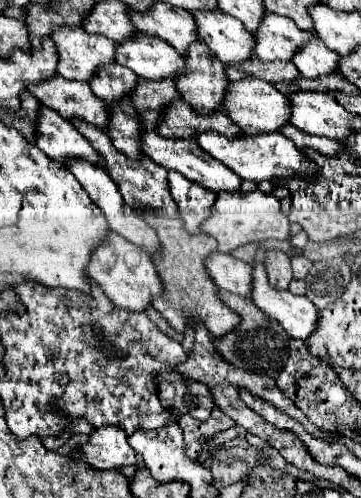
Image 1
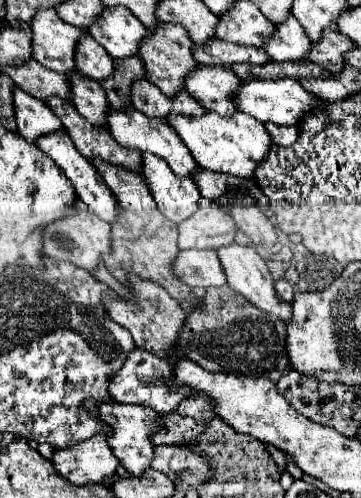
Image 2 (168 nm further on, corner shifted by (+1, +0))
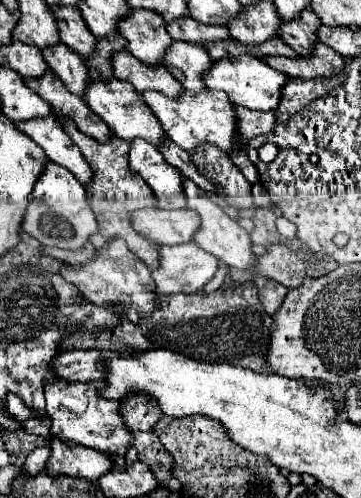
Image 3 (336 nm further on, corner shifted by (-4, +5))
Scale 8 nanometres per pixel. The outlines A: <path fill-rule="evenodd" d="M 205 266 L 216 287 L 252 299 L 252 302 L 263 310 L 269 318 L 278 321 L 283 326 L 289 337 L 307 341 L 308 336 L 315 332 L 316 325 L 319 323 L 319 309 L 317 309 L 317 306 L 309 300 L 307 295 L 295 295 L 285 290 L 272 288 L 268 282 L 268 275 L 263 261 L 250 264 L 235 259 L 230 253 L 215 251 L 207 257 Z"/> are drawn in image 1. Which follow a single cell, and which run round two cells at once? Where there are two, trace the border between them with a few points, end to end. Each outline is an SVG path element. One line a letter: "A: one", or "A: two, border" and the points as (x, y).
A: two, border (251, 264), (252, 281), (251, 298)

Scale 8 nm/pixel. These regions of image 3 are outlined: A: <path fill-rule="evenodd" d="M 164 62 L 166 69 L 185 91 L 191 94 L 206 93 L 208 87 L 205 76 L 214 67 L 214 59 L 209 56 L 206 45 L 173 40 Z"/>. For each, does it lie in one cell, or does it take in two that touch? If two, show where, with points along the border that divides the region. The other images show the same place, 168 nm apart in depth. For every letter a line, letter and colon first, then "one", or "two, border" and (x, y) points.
A: one

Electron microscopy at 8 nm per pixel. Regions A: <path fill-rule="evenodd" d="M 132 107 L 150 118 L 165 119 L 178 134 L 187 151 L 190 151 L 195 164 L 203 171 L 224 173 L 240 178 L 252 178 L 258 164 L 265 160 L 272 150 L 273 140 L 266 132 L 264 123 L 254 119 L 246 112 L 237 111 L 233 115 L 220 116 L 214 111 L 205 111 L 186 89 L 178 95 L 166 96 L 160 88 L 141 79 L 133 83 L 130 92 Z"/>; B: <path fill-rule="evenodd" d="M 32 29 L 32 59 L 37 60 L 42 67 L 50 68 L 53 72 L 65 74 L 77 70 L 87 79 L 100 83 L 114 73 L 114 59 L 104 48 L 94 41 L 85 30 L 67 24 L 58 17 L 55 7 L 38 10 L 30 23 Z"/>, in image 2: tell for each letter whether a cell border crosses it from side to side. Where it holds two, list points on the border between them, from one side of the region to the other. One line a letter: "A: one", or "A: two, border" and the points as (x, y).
A: two, border (204, 110), (200, 115), (194, 116), (170, 112), (165, 119)
B: two, border (84, 32), (77, 40), (76, 50), (73, 53), (75, 68)

